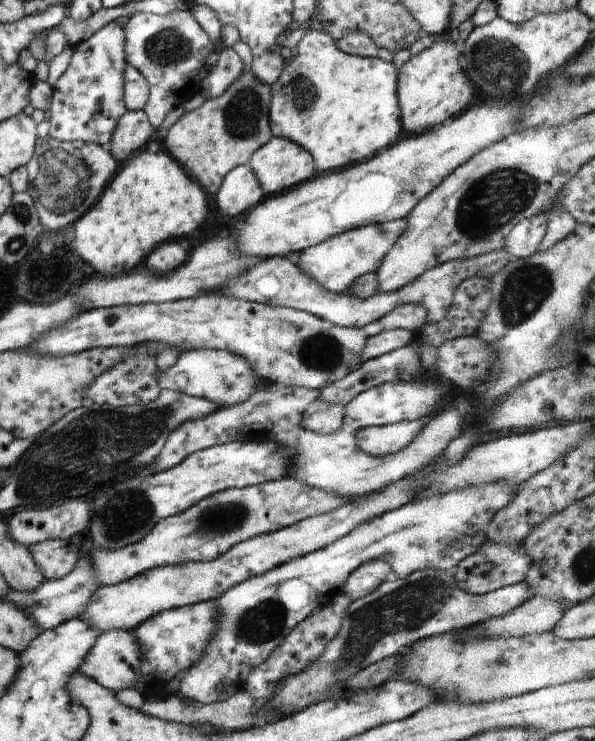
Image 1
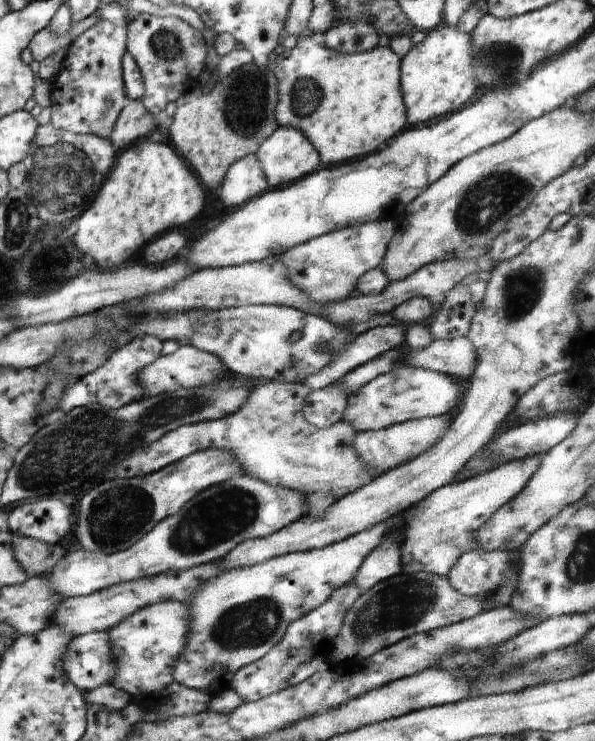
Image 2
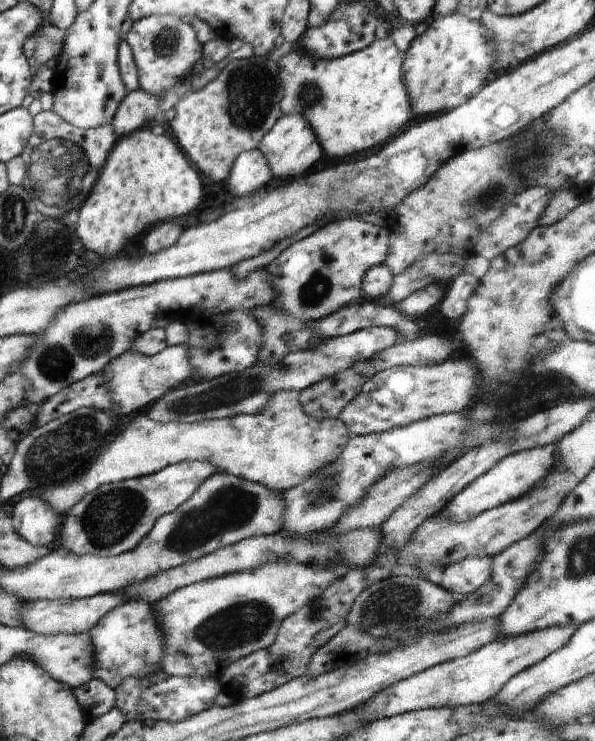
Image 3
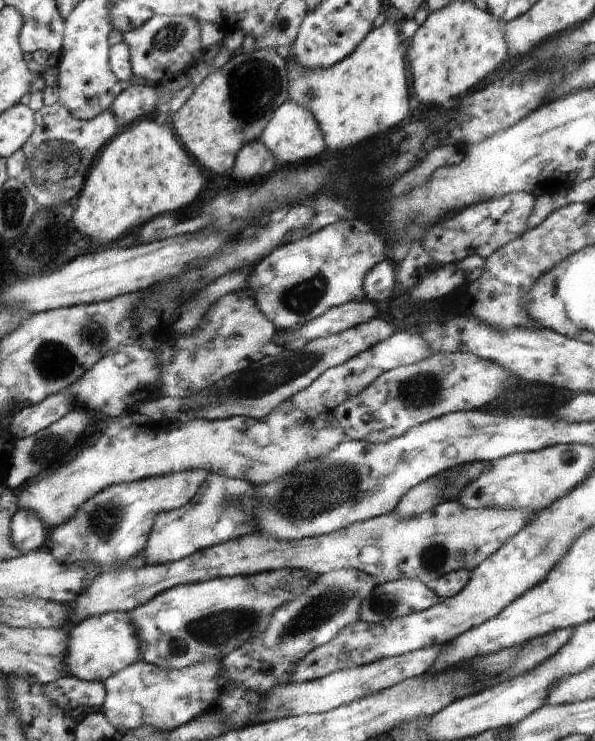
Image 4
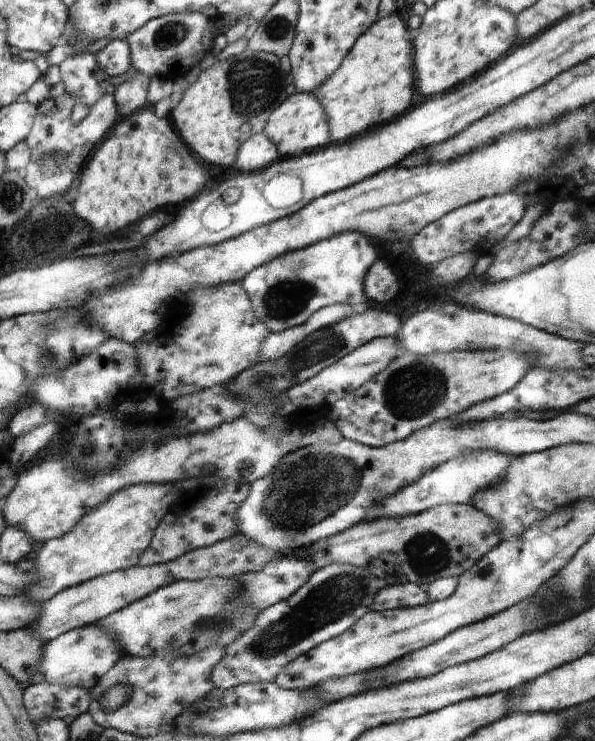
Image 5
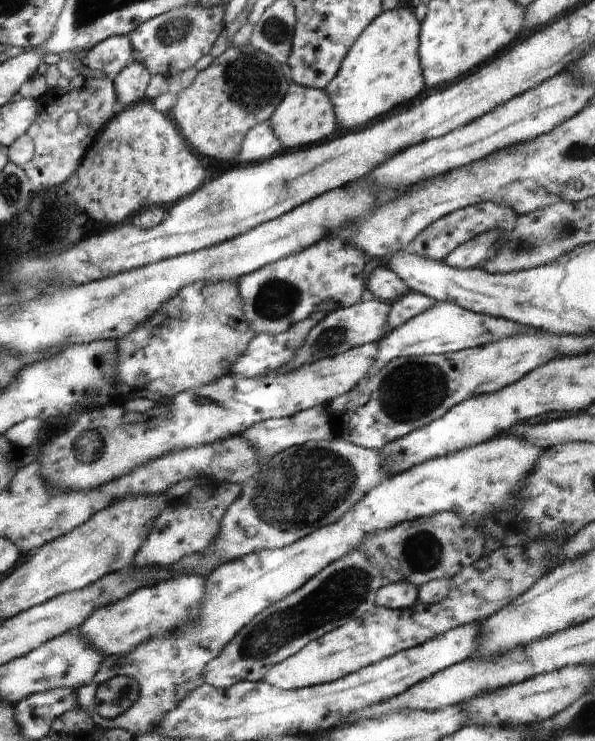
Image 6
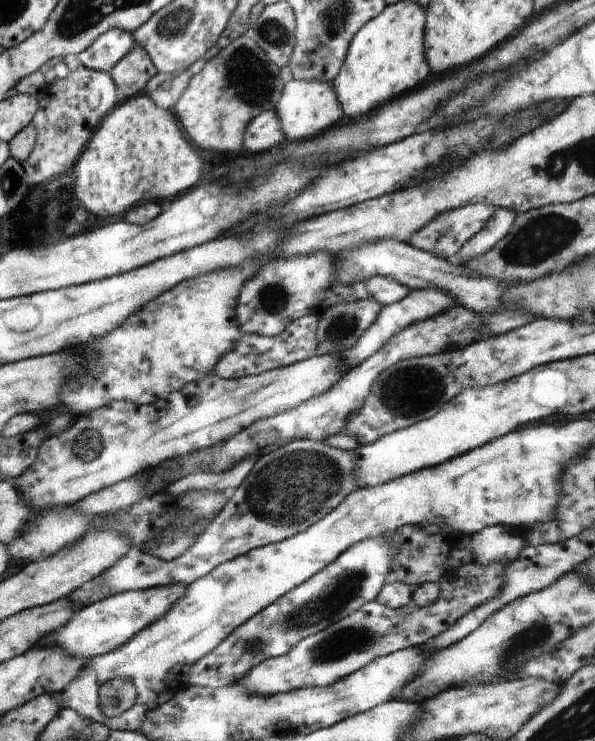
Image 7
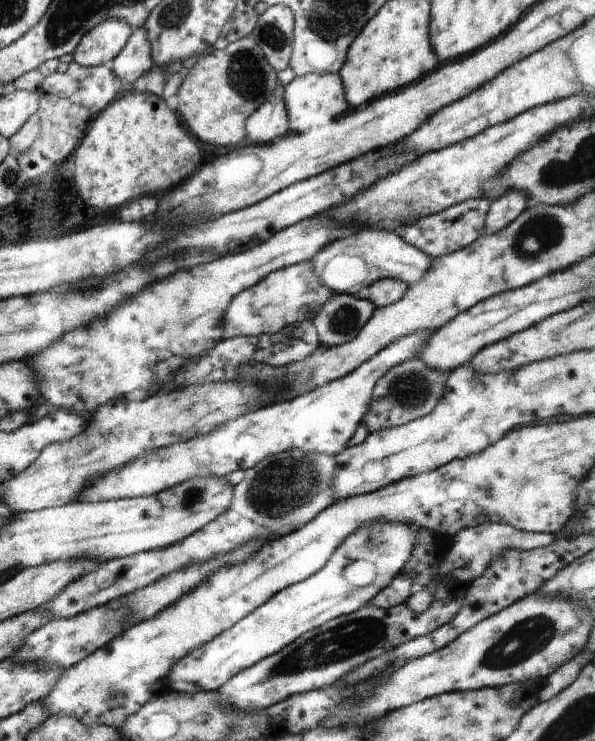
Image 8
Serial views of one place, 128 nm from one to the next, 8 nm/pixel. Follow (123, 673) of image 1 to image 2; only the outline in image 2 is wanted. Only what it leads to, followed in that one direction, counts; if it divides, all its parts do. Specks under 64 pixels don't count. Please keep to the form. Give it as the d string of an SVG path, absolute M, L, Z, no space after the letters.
M108 631L74 636L62 656L62 668L82 692L110 684L116 676L116 658L112 656Z

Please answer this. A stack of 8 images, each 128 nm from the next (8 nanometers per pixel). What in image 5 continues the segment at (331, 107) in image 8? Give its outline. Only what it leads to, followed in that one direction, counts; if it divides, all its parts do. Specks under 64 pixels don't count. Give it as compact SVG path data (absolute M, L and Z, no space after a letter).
M292 93L272 114L263 128L264 136L272 140L282 158L290 158L328 146L330 127L326 112L314 93Z

